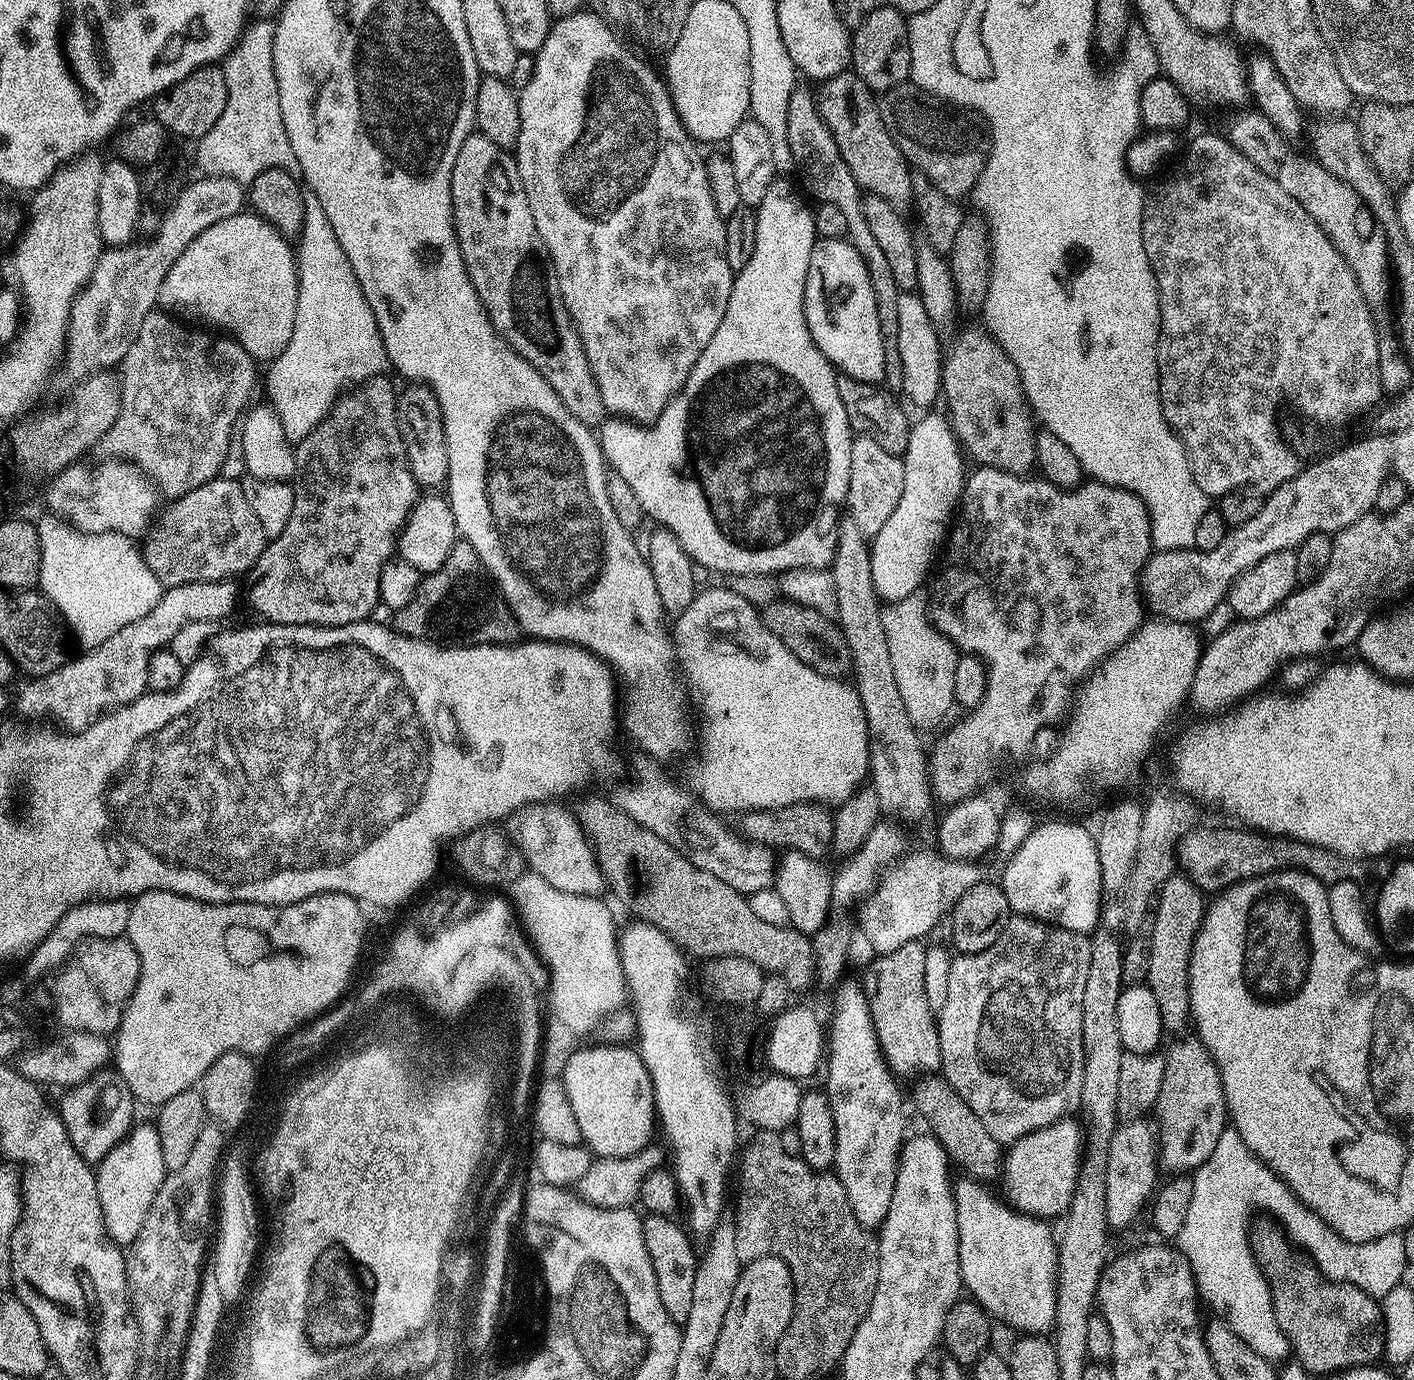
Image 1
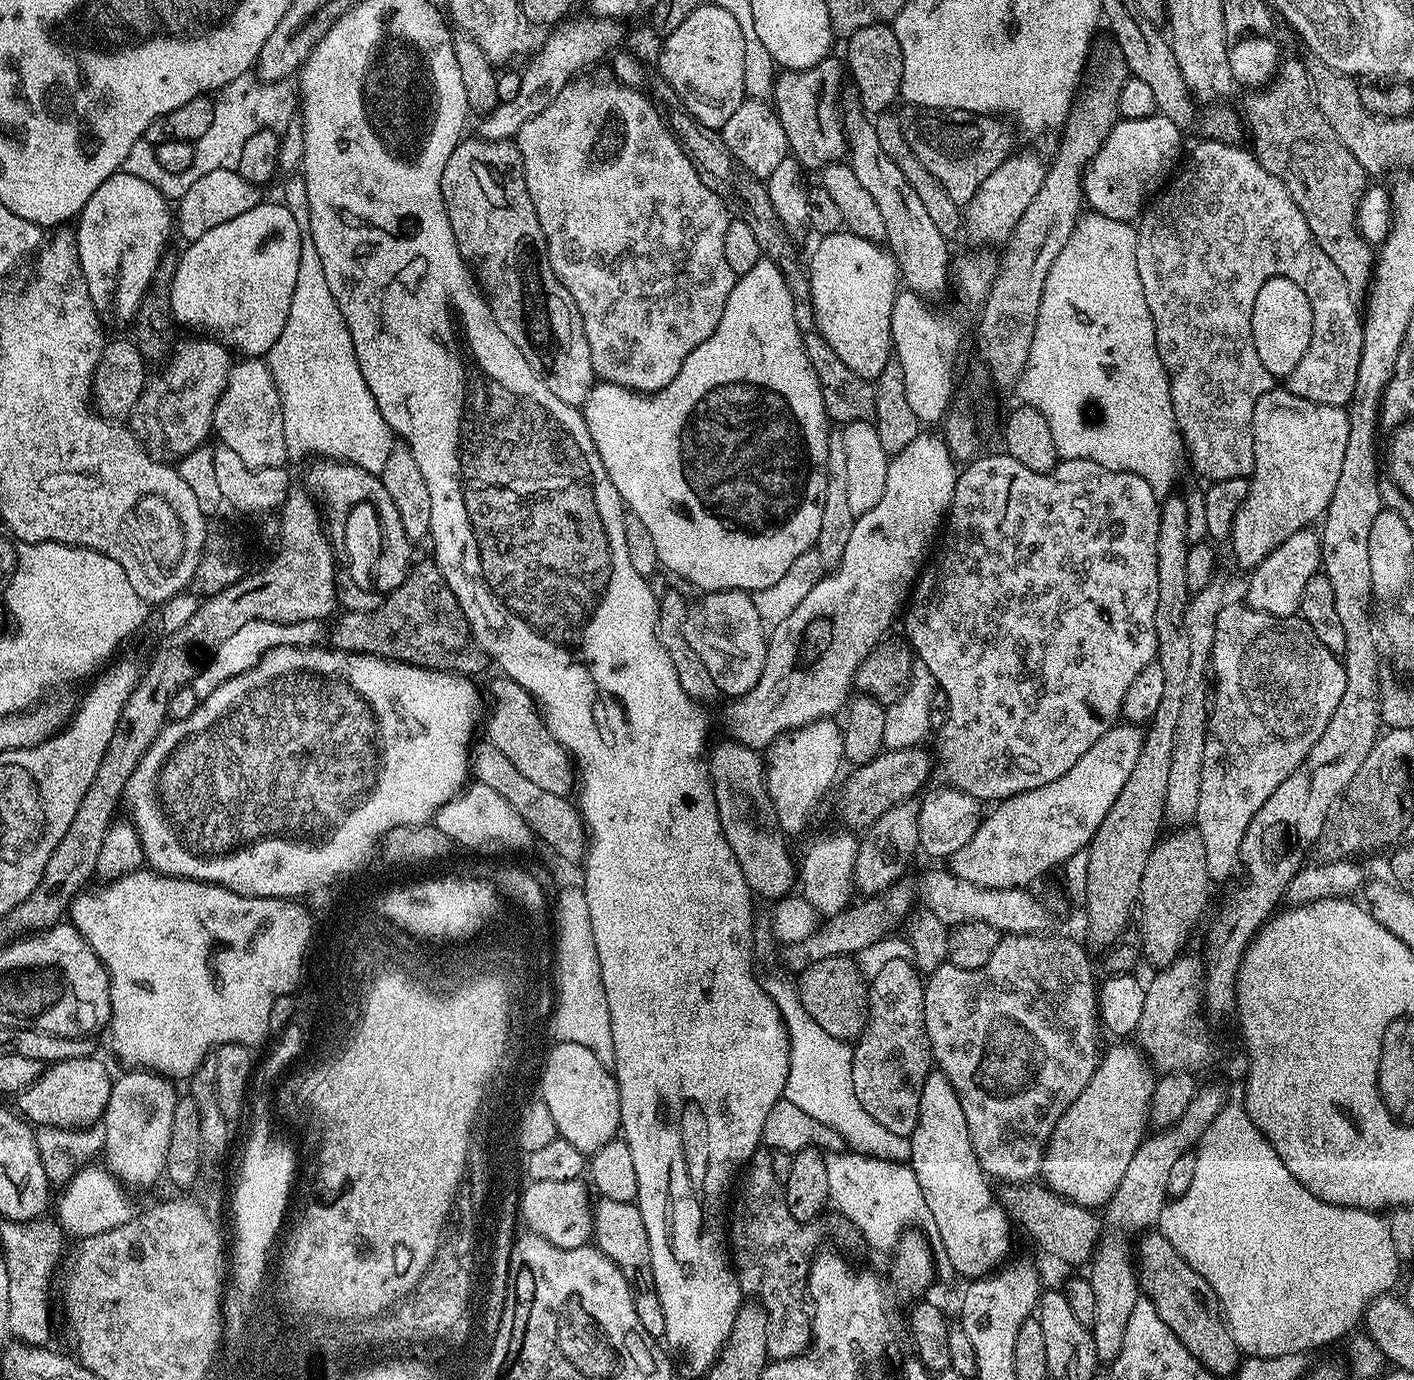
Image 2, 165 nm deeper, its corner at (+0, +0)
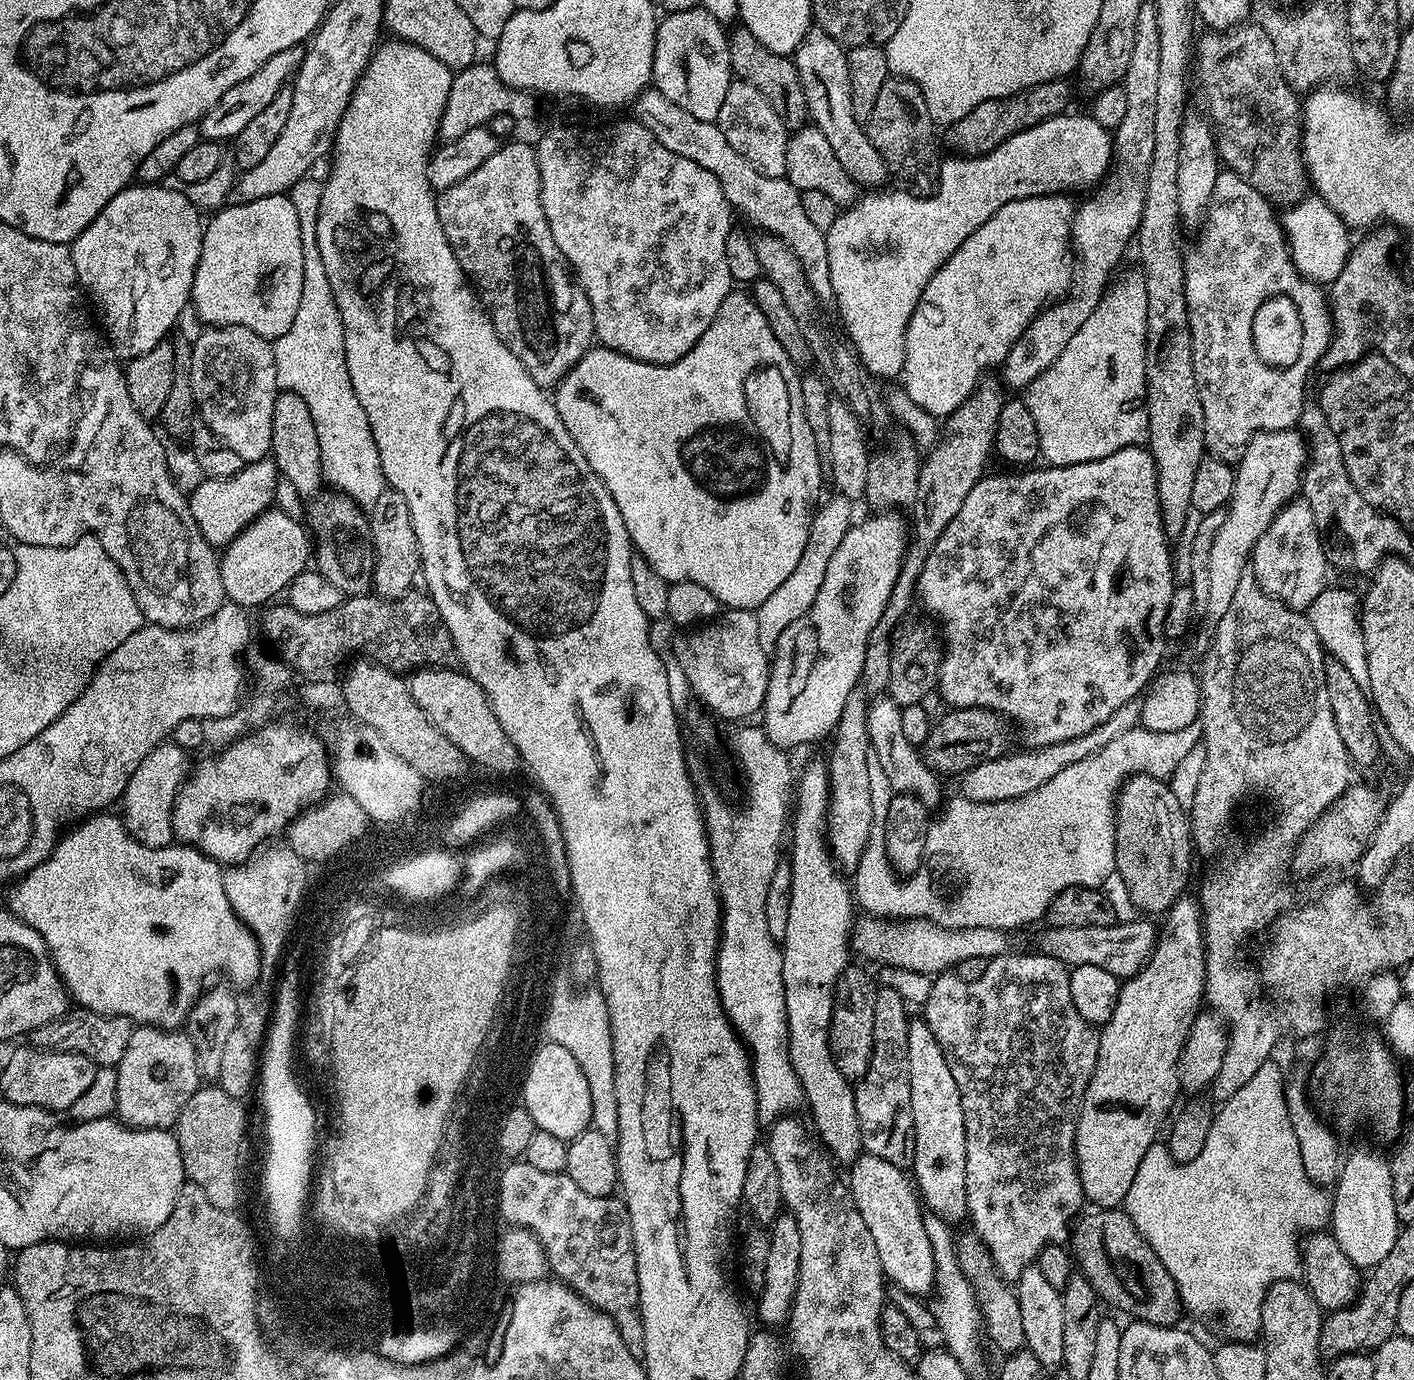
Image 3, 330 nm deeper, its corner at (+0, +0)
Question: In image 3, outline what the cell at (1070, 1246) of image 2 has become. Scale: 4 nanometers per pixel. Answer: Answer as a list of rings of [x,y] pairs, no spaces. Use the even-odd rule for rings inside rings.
[[[1102,1208],[1088,1210],[1075,1221],[1070,1232],[1070,1251],[1078,1265],[1079,1271],[1094,1286],[1094,1290],[1100,1296],[1105,1305],[1113,1304],[1124,1312],[1129,1312],[1132,1318],[1144,1320],[1147,1324],[1175,1325],[1182,1312],[1180,1291],[1170,1276],[1170,1270],[1162,1266],[1162,1258],[1154,1254],[1150,1242],[1142,1236],[1140,1231],[1132,1225],[1132,1219],[1127,1212],[1120,1208]]]

